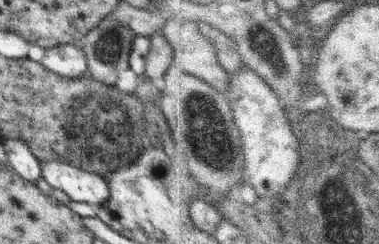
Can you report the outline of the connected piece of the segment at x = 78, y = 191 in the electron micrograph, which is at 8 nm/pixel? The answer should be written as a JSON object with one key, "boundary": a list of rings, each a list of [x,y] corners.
{"boundary":[[[63,156],[41,161],[40,165],[44,181],[54,190],[62,190],[71,201],[99,206],[110,198],[104,177],[66,163]]]}

